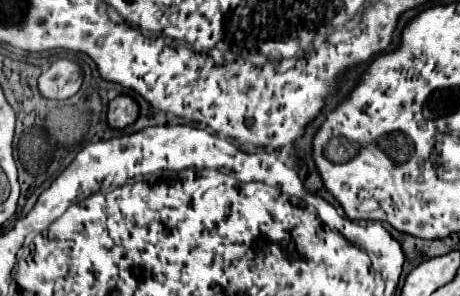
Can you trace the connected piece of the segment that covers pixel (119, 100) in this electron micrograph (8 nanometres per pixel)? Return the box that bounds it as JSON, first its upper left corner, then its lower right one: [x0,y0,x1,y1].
[106,96,138,130]

